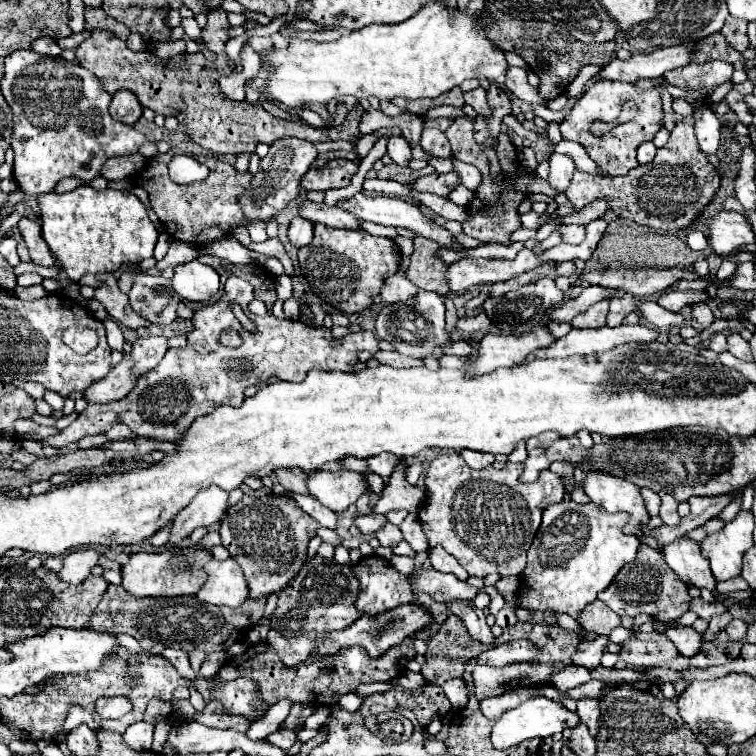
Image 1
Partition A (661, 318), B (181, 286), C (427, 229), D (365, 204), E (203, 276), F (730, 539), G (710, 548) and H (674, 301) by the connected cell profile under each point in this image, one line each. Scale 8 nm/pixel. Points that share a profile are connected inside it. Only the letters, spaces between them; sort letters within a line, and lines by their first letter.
A
B E
C D
F G
H

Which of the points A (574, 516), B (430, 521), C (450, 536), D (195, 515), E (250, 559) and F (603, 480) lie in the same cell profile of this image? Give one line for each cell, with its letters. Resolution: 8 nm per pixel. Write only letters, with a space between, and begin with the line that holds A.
A
B C
D
E
F

